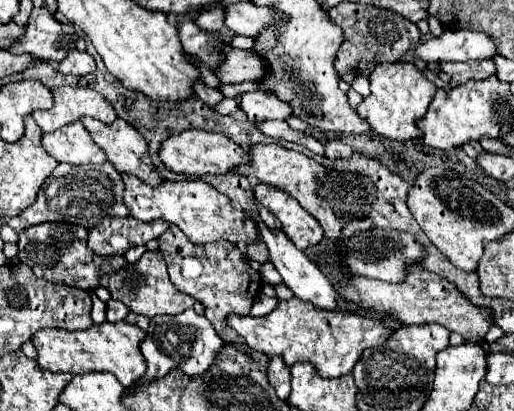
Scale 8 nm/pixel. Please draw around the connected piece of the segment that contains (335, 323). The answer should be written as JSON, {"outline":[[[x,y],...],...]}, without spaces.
{"outline":[[[291,298],[289,302],[281,300],[271,314],[261,318],[229,314],[227,324],[241,332],[251,350],[263,352],[269,358],[281,356],[287,366],[293,366],[295,362],[309,362],[323,378],[337,378],[349,374],[365,348],[385,344],[391,334],[391,328],[387,328],[379,320],[363,318],[349,312],[329,314],[325,310],[313,310],[313,306],[297,302],[297,298]]]}

